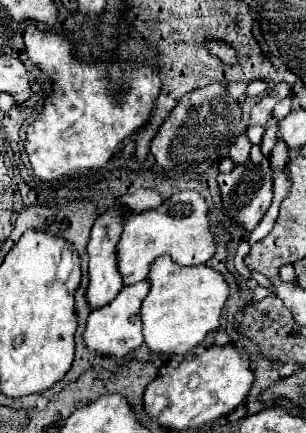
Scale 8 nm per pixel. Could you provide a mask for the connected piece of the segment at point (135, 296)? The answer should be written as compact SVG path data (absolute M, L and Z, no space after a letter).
M139 281L137 285L125 285L119 295L109 303L109 305L103 305L101 309L93 309L89 319L87 319L87 327L85 327L85 333L83 333L83 339L85 339L85 345L89 349L95 349L103 355L111 355L115 359L121 359L125 357L129 351L133 351L135 347L139 347L143 343L143 325L141 325L141 301L147 297L149 293L149 281Z

